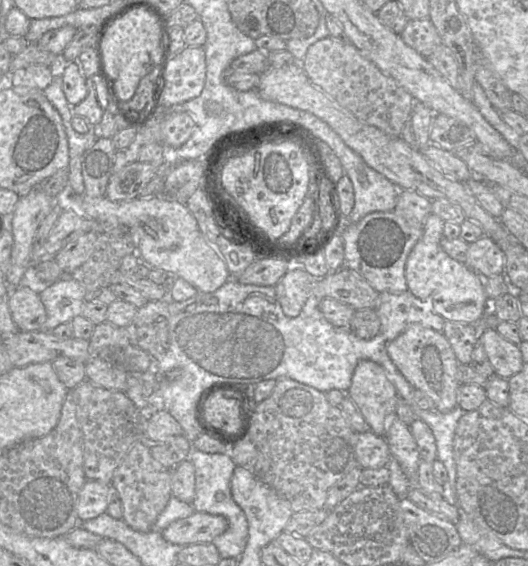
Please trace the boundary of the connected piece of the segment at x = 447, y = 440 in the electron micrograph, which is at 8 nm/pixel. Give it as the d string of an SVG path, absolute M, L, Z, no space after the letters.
M459 406L449 412L440 412L437 409L418 410L418 418L427 423L434 434L437 445L437 460L440 460L447 469L448 480L442 484L444 489L442 497L451 505L457 505L454 436L460 418L466 412Z

